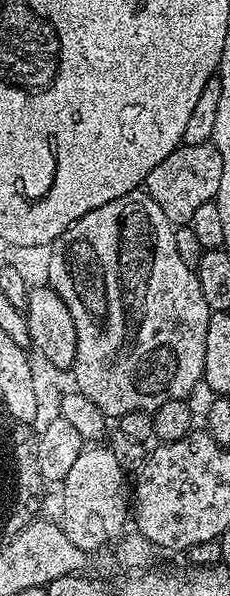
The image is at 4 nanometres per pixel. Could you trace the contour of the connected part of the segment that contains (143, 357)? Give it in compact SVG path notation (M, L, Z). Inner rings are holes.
M144 189L127 193L123 197L115 197L115 201L107 201L107 205L99 205L99 209L91 209L79 221L75 221L48 248L49 279L48 286L53 288L59 297L63 297L63 305L71 309L71 321L75 321L75 361L71 368L71 379L76 390L86 395L106 417L120 417L132 411L147 411L152 413L156 407L163 405L163 401L176 399L188 400L189 394L196 389L197 383L203 379L203 348L207 346L207 321L211 314L207 301L203 301L203 292L199 290L196 270L183 265L183 257L179 257L179 249L175 249L175 227L163 217L163 209L151 201L151 197Z

